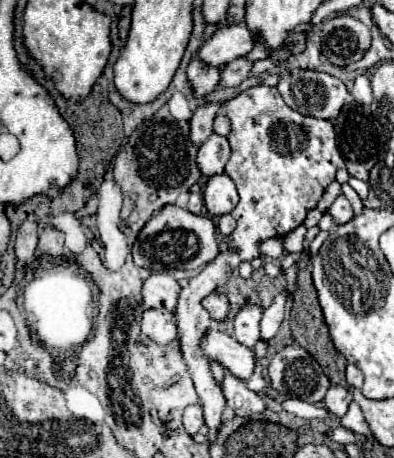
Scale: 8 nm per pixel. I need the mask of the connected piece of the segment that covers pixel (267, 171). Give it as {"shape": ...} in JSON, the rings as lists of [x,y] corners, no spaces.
{"shape":[[[253,86],[241,92],[239,96],[225,102],[225,116],[231,120],[231,132],[227,136],[231,144],[231,158],[225,166],[225,174],[233,178],[239,192],[239,204],[231,212],[231,216],[237,220],[237,226],[227,238],[227,248],[181,290],[175,310],[183,360],[201,398],[205,424],[209,428],[209,442],[215,442],[215,436],[221,428],[225,396],[211,374],[209,358],[201,348],[201,342],[211,328],[211,318],[203,310],[201,300],[221,288],[241,262],[251,262],[257,258],[259,244],[263,240],[281,238],[299,226],[307,212],[317,206],[325,188],[335,180],[335,172],[345,168],[343,156],[335,144],[333,124],[329,120],[303,116],[291,110],[275,88]]]}

